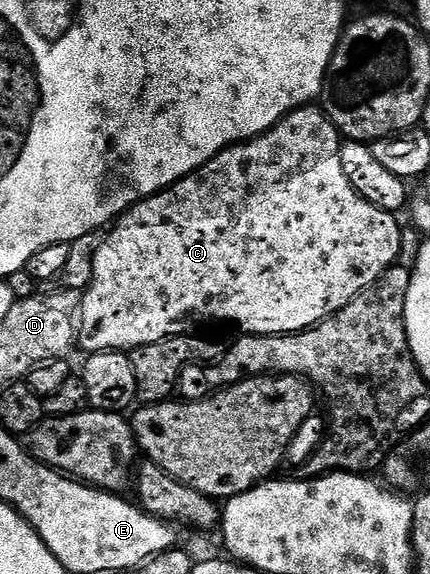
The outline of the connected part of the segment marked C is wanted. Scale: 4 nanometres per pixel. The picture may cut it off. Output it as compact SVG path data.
M313 104L302 106L274 124L267 133L250 138L247 142L228 146L219 151L210 162L203 164L186 178L179 179L174 186L169 186L150 198L144 198L142 202L137 202L126 210L106 233L103 244L99 244L93 261L93 279L88 290L81 294L79 346L85 349L84 353L101 354L105 350L131 352L164 338L175 338L186 333L187 326L181 321L192 314L234 322L235 325L242 326L245 334L300 334L302 330L317 325L324 318L338 314L351 299L359 296L359 292L363 292L375 280L379 280L382 272L400 259L403 229L402 223L397 223L398 219L394 215L375 208L375 204L367 204L367 200L363 200L359 192L351 188L347 176L343 176L343 164L339 160L342 141L342 135L324 110Z

